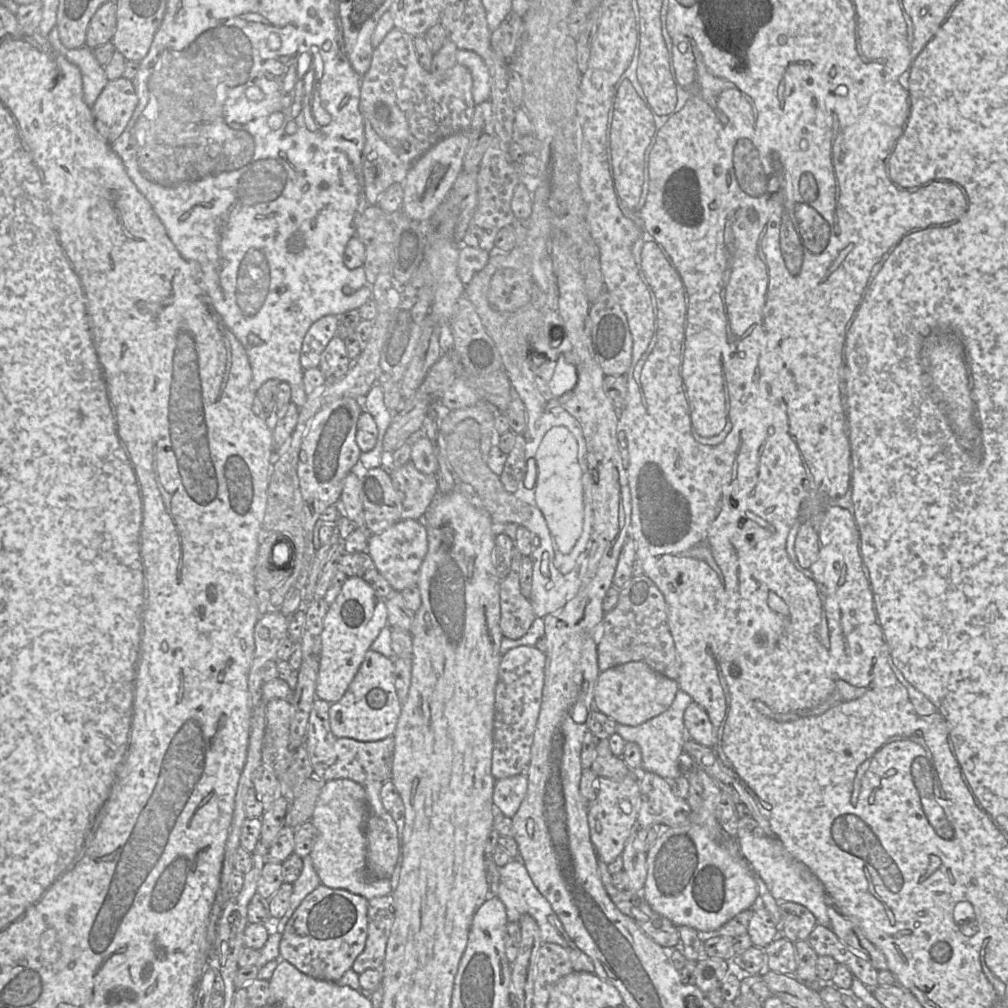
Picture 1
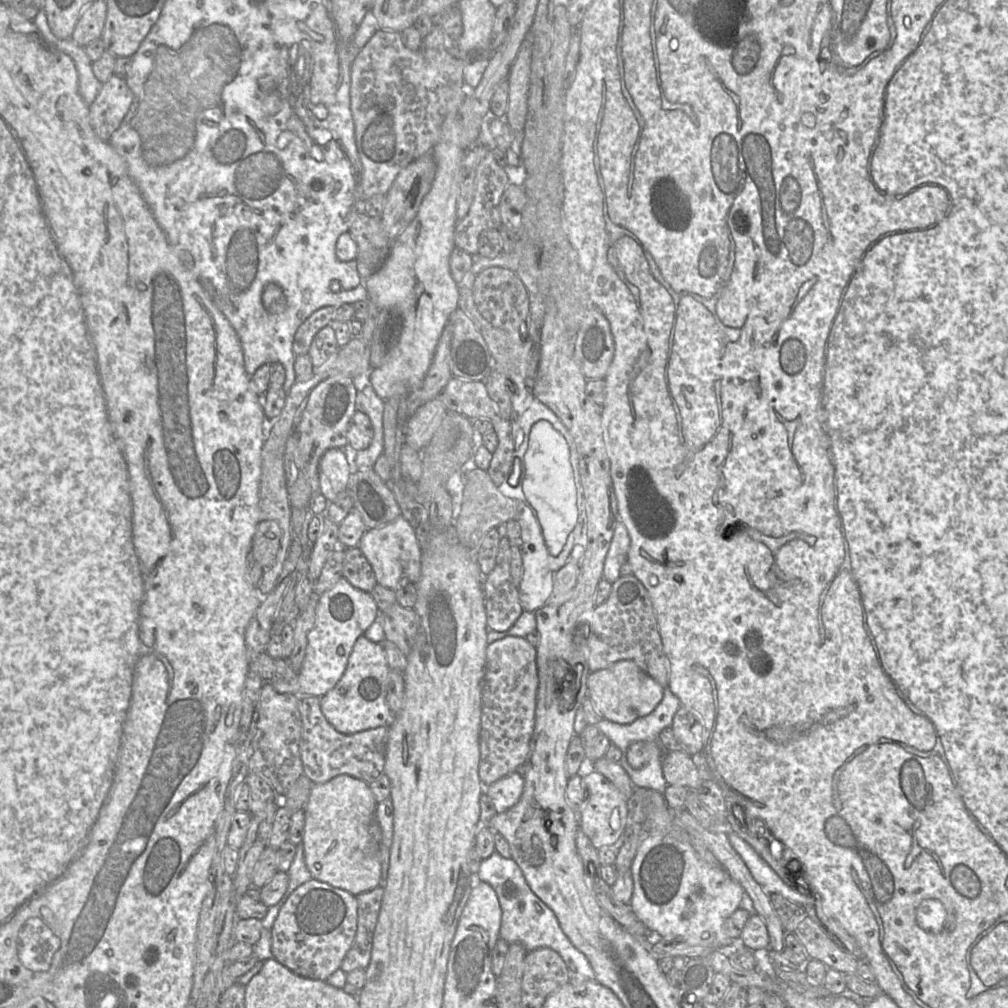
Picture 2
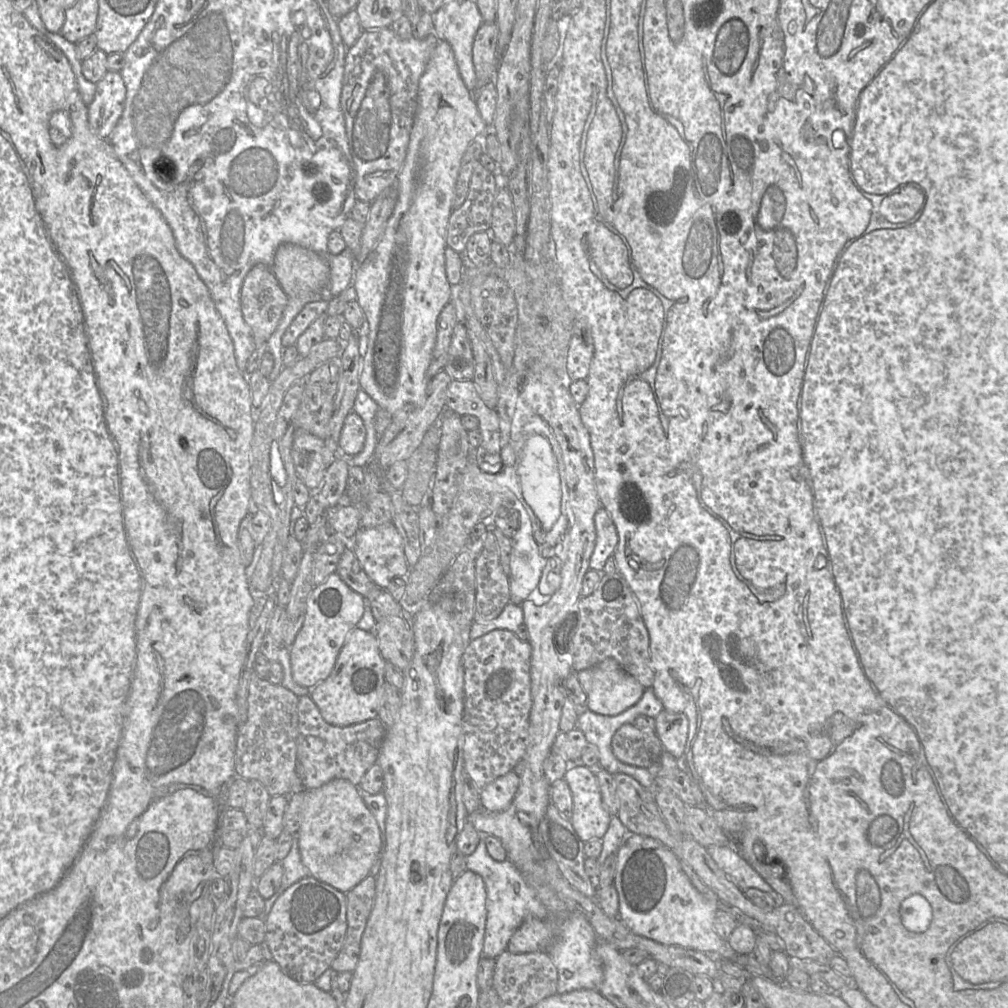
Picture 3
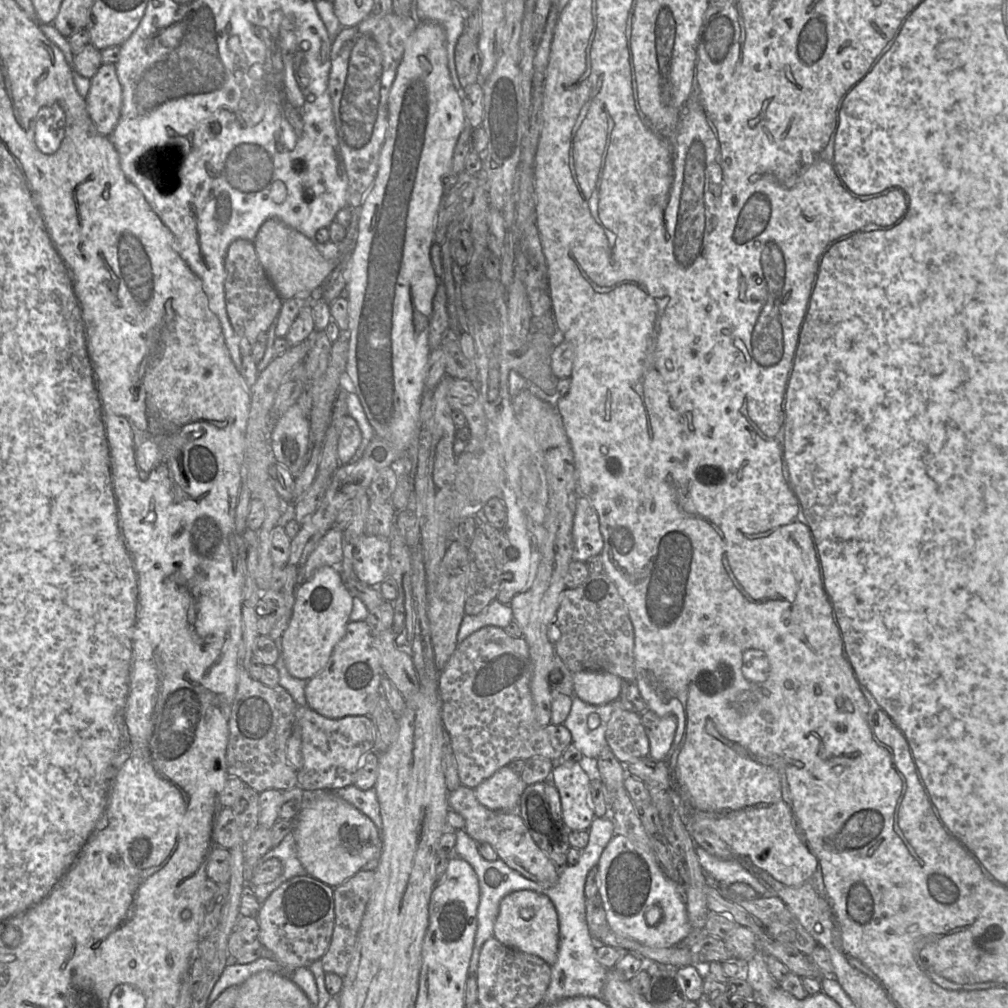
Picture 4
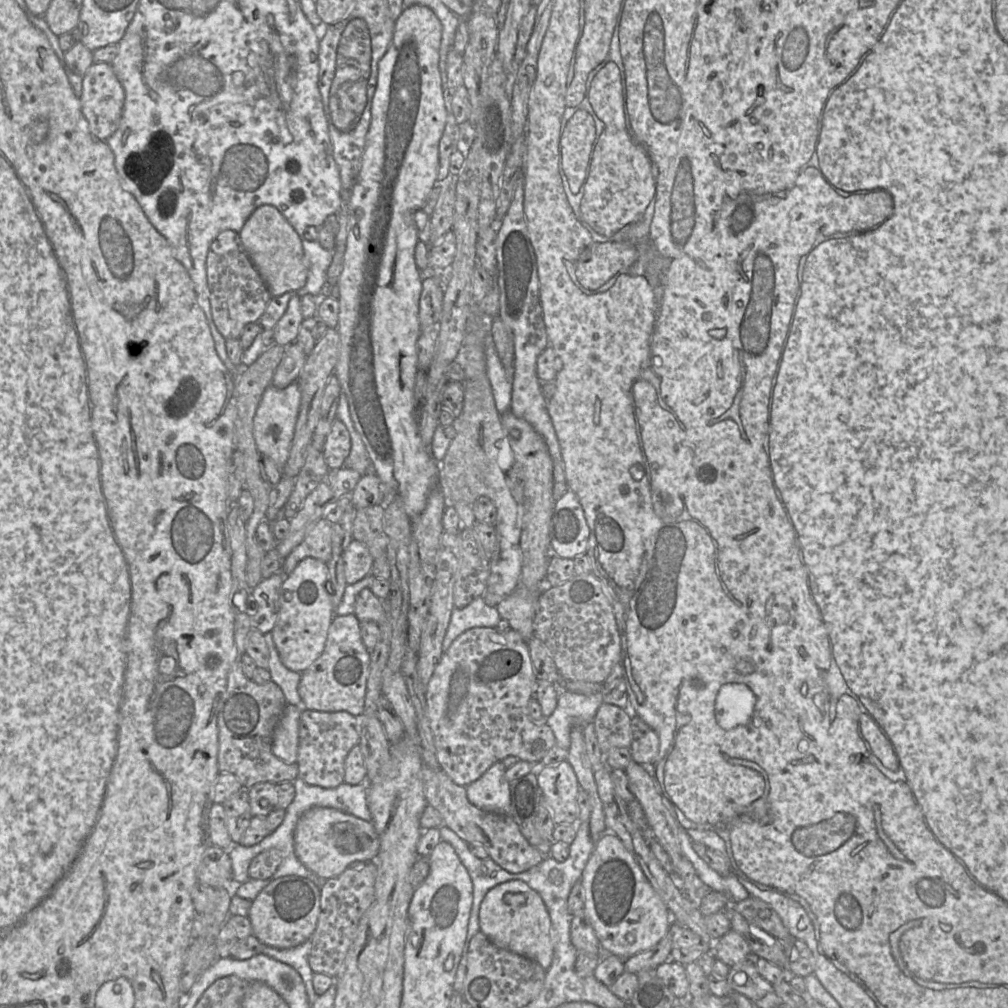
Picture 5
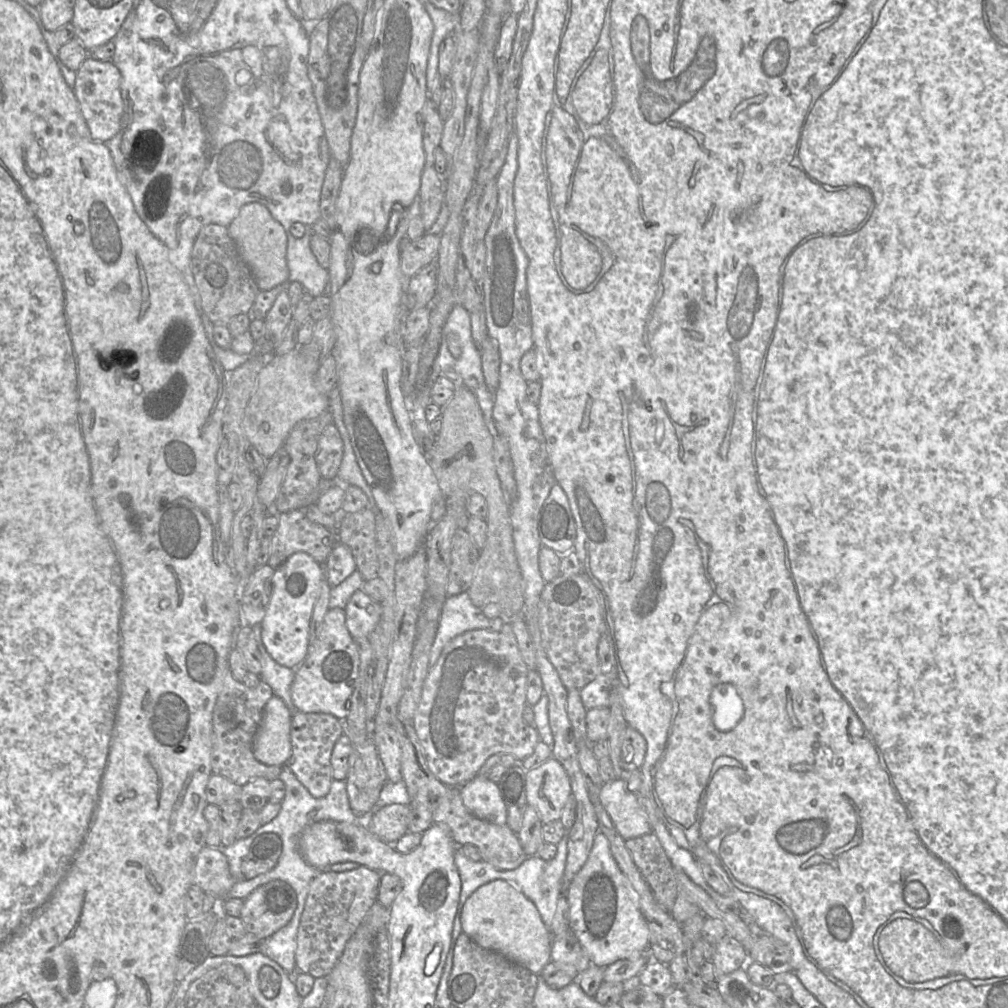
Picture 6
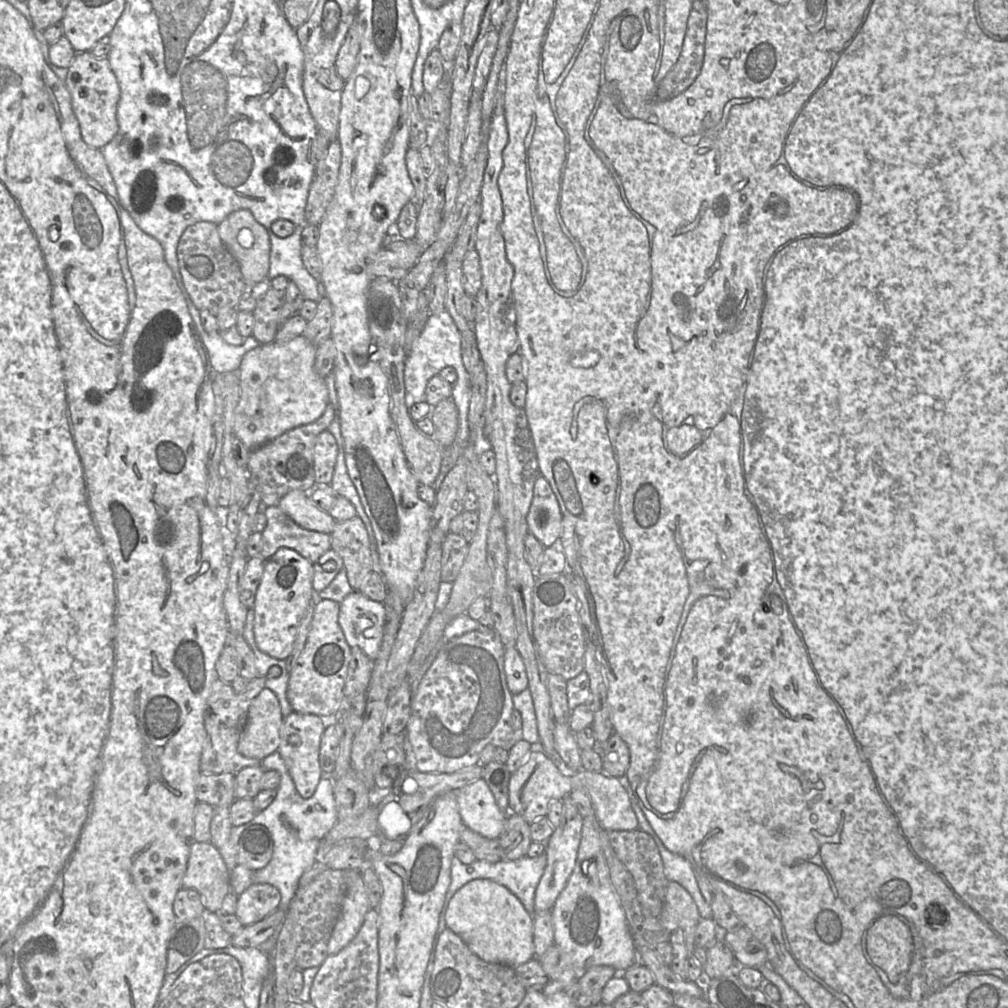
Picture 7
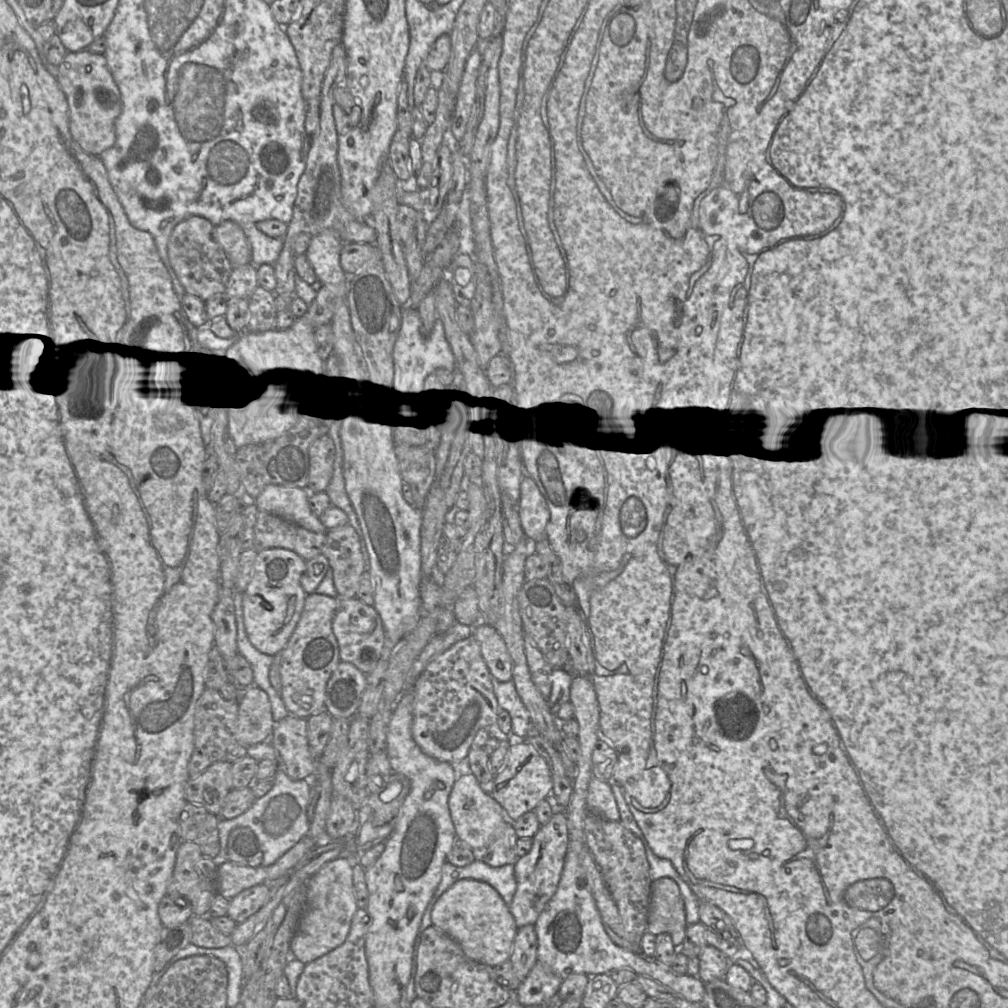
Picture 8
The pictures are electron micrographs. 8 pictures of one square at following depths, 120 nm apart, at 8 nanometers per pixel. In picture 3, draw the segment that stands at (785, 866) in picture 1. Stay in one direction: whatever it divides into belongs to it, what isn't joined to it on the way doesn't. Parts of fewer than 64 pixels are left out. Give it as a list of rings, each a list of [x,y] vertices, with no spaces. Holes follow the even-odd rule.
[[[710,846],[707,850],[717,865],[740,890],[745,892],[749,888],[756,888],[769,893],[778,906],[785,903],[783,897],[763,879],[735,847]]]

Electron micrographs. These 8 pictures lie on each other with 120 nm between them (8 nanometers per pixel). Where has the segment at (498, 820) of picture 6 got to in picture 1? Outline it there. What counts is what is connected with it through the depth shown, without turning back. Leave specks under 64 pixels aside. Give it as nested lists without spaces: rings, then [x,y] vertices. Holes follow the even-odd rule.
[[[524,773],[496,779],[493,803],[505,816],[512,818],[518,811],[528,789],[528,778]]]

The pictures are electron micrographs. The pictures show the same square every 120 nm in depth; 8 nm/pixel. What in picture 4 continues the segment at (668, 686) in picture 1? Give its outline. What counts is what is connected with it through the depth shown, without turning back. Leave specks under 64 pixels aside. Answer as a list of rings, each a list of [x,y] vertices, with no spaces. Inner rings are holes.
[[[597,670],[573,674],[574,695],[591,705],[602,705],[617,700],[623,680],[618,676]]]

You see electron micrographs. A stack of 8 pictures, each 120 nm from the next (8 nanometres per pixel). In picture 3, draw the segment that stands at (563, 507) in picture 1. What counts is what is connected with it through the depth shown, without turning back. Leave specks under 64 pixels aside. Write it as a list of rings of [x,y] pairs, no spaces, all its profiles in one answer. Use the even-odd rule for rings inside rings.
[[[533,435],[528,439],[522,451],[517,473],[526,502],[539,518],[542,529],[550,531],[561,515],[562,489],[555,455],[544,436]]]

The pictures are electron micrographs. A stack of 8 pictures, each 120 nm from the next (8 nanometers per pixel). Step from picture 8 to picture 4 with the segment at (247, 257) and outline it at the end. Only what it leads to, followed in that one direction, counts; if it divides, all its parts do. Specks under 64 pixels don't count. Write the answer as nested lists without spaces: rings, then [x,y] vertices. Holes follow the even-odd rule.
[[[277,218],[266,220],[253,240],[253,246],[262,267],[282,300],[293,297],[319,298],[326,278],[339,261],[349,261],[353,247],[344,248],[338,260],[326,260],[315,244],[302,233]]]

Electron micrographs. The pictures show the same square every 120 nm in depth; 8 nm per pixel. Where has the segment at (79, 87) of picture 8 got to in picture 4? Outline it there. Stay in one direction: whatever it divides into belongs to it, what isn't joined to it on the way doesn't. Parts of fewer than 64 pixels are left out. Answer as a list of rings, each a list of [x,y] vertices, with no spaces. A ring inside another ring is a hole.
[[[102,63],[91,78],[85,100],[96,131],[102,136],[112,136],[120,119],[123,103],[122,86],[115,65]]]

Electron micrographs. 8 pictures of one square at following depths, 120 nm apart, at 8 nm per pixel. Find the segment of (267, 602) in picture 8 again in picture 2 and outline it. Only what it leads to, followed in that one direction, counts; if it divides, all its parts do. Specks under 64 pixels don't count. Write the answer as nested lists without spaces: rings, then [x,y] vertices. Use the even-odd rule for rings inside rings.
[[[344,577],[341,578],[330,590],[319,595],[319,599],[318,599],[318,602],[315,607],[315,623],[314,623],[313,628],[308,632],[308,635],[307,635],[308,643],[307,643],[307,648],[306,648],[306,654],[305,654],[302,666],[301,666],[300,670],[298,671],[298,673],[296,674],[296,680],[294,680],[294,681],[271,680],[271,681],[265,681],[265,682],[270,682],[272,684],[272,686],[280,693],[289,693],[289,694],[298,695],[298,696],[317,696],[317,697],[324,696],[326,693],[328,693],[330,690],[332,690],[336,686],[336,684],[339,682],[339,680],[341,679],[341,677],[343,676],[343,674],[347,668],[348,659],[349,659],[349,656],[351,654],[351,651],[353,649],[353,646],[354,646],[356,640],[360,636],[364,635],[365,631],[373,624],[373,622],[375,621],[375,619],[378,617],[379,614],[380,614],[380,611],[378,609],[378,606],[377,606],[374,598],[371,596],[371,594],[369,592],[360,590],[360,589],[354,587]]]

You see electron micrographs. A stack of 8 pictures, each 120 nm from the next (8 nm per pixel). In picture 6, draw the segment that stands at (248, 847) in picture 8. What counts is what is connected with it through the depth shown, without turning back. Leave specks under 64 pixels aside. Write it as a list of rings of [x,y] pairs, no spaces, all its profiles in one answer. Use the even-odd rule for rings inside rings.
[[[262,833],[252,842],[242,860],[242,873],[246,879],[254,878],[272,869],[282,852],[282,841],[275,833]]]

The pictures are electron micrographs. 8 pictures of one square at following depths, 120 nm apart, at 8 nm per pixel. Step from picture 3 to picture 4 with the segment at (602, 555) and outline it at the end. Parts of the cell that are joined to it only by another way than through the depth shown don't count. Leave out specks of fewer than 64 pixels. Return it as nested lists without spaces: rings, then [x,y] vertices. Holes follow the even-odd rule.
[[[579,496],[576,501],[572,533],[575,561],[586,563],[588,559],[600,555],[603,549],[603,537],[599,518],[595,509],[583,496]]]

